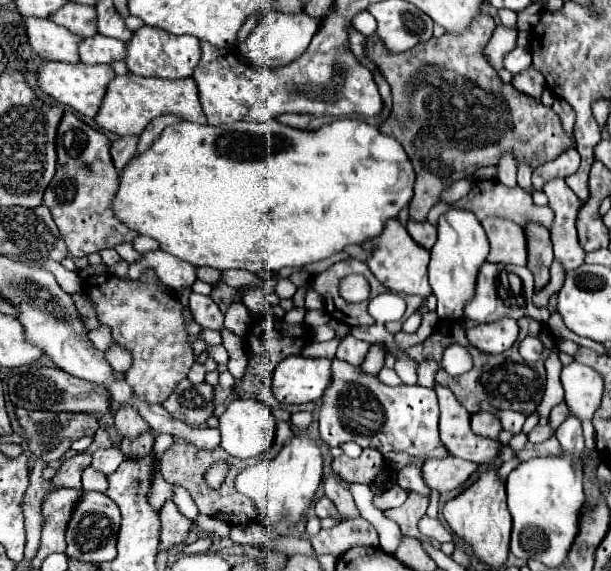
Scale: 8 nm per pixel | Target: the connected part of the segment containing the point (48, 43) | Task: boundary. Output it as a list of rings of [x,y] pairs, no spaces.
[[[34,16],[24,18],[26,36],[30,48],[44,60],[56,62],[78,62],[78,42],[80,38],[68,32],[64,26],[54,24],[52,20],[40,20]]]

